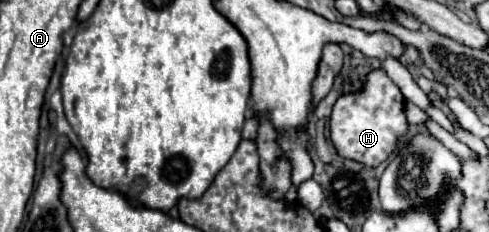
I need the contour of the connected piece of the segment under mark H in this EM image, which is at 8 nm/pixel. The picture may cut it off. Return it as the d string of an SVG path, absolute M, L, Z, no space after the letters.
M383 69L369 73L359 93L339 97L331 113L331 139L337 153L341 157L361 161L369 167L377 167L379 163L383 163L389 153L395 151L395 141L405 135L405 131L407 121L401 91Z

